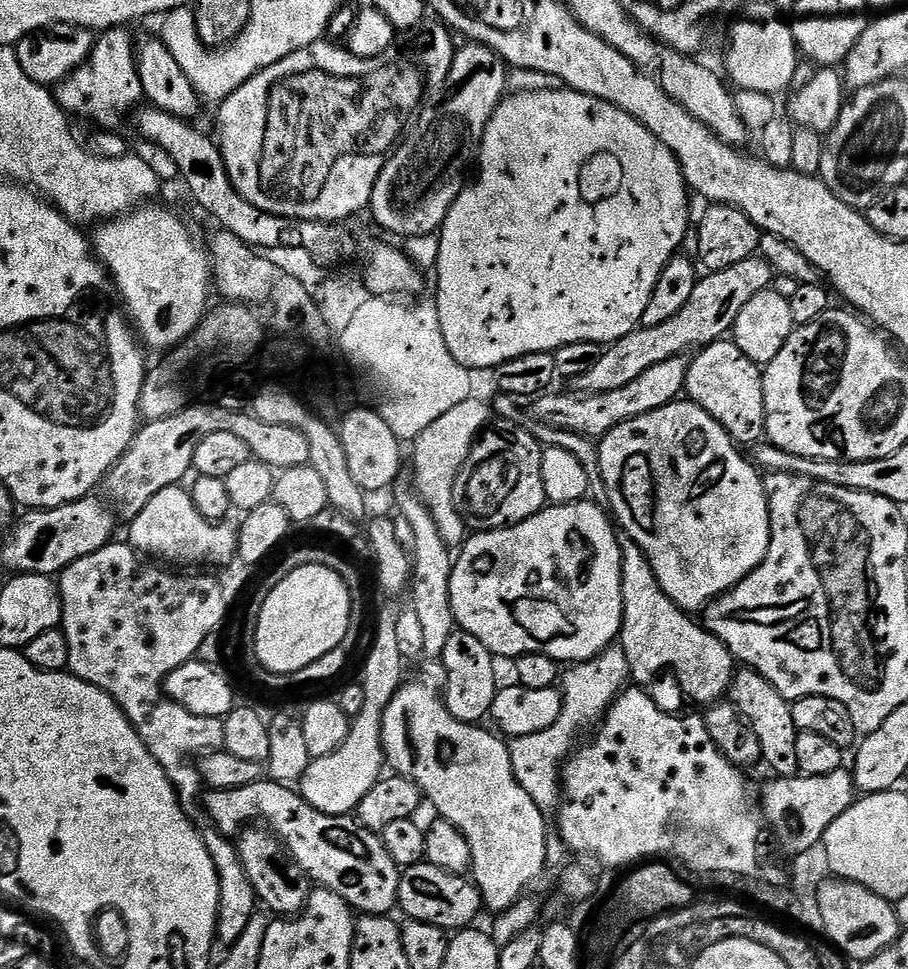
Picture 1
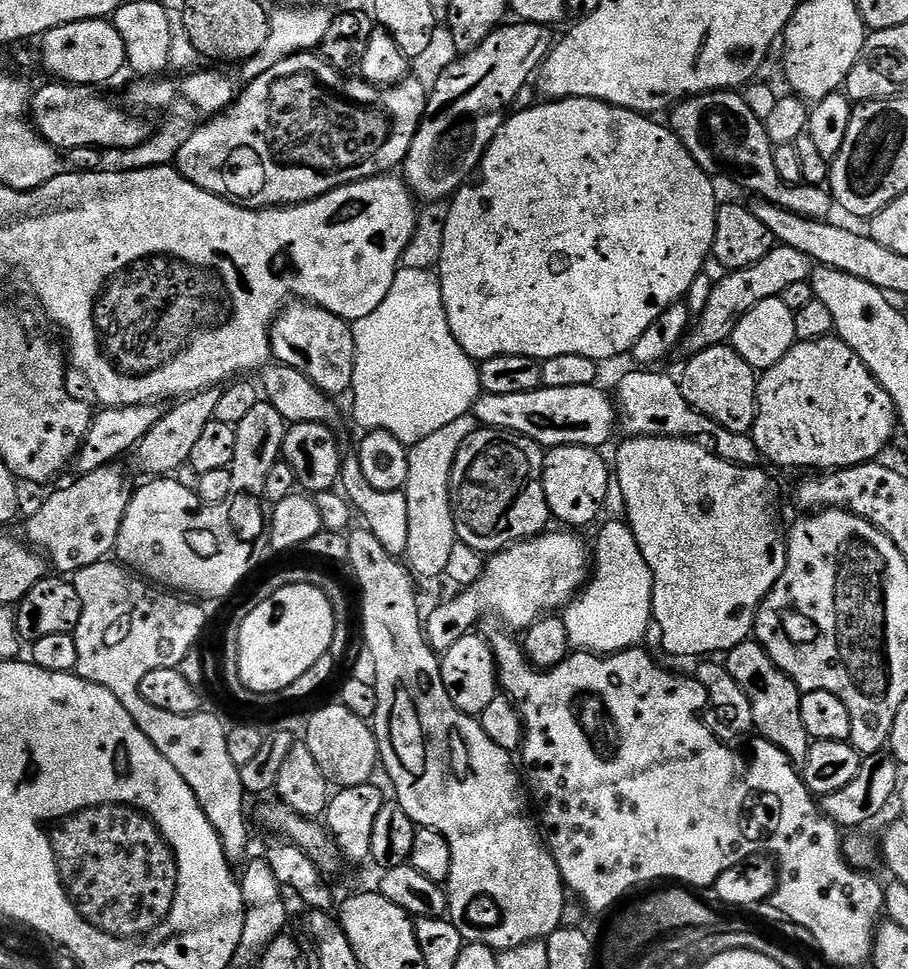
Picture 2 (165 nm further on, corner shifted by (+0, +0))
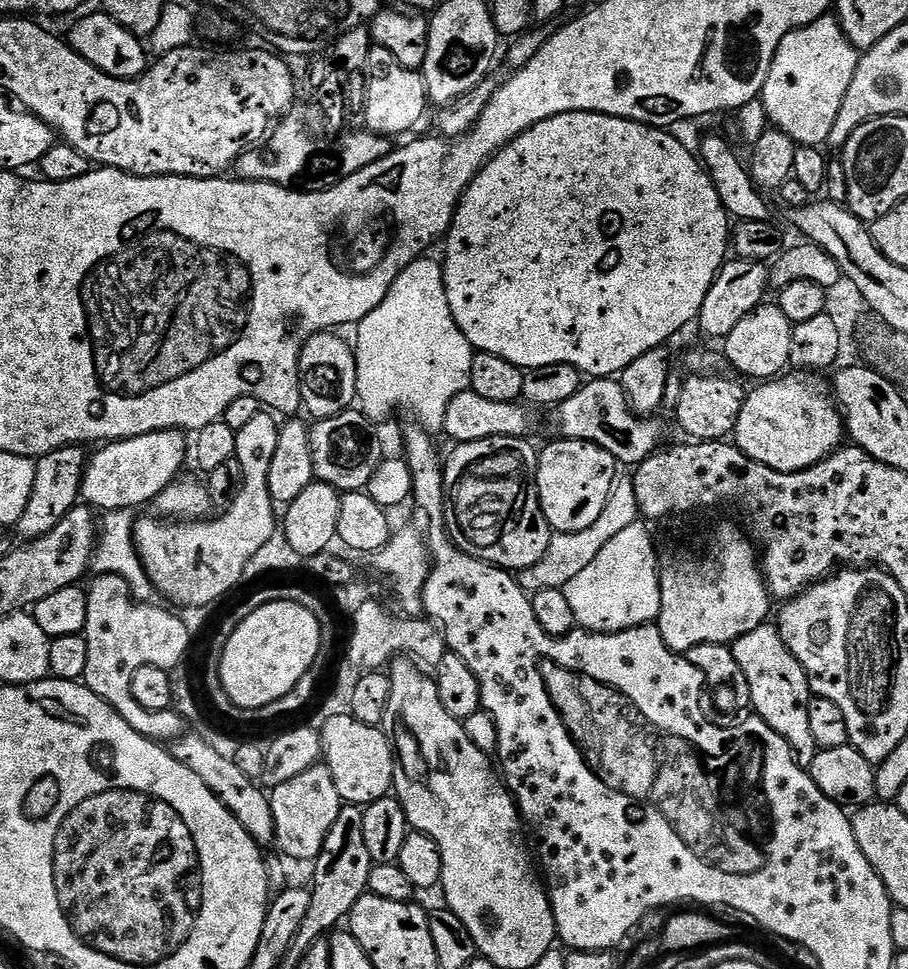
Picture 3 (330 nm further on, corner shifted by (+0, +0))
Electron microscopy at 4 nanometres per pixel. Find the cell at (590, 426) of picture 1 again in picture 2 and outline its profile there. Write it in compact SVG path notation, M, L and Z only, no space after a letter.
M562 386L561 388L535 388L533 392L522 394L498 394L481 393L476 400L472 414L483 427L502 428L505 432L519 432L520 435L530 438L535 444L547 450L549 448L561 448L571 444L580 444L583 448L603 449L603 444L615 433L618 428L618 413L613 397L608 396L600 389L600 386Z

